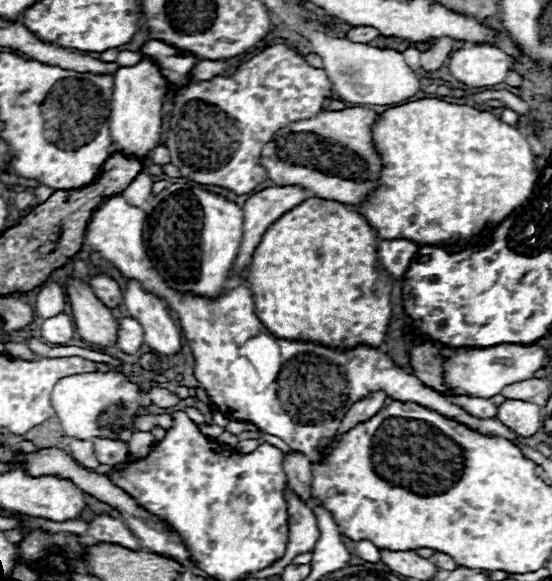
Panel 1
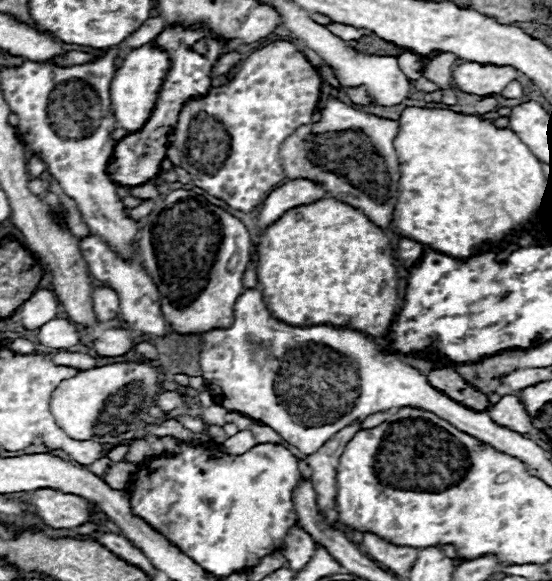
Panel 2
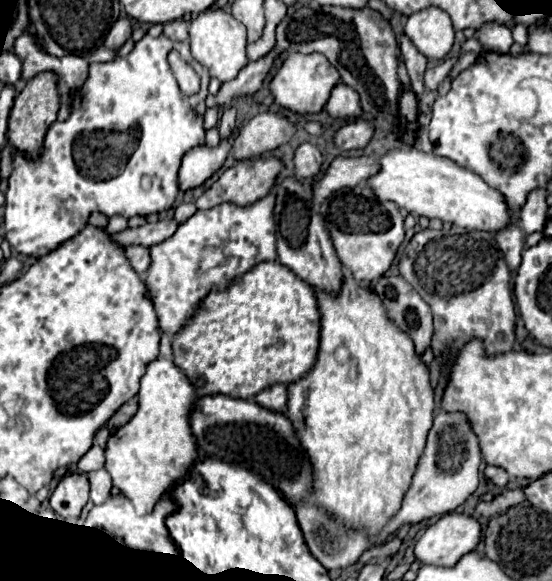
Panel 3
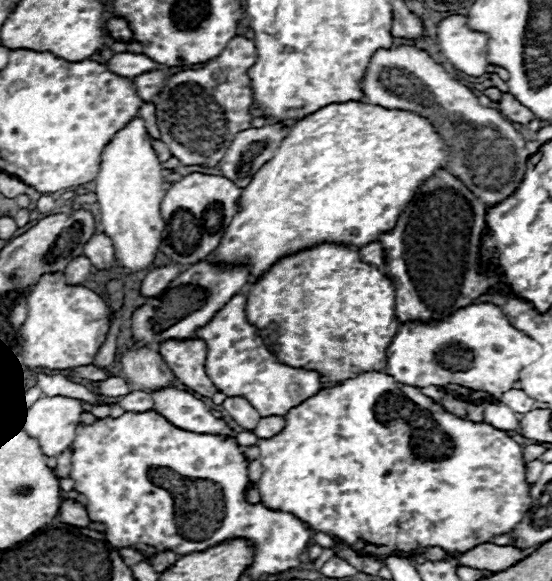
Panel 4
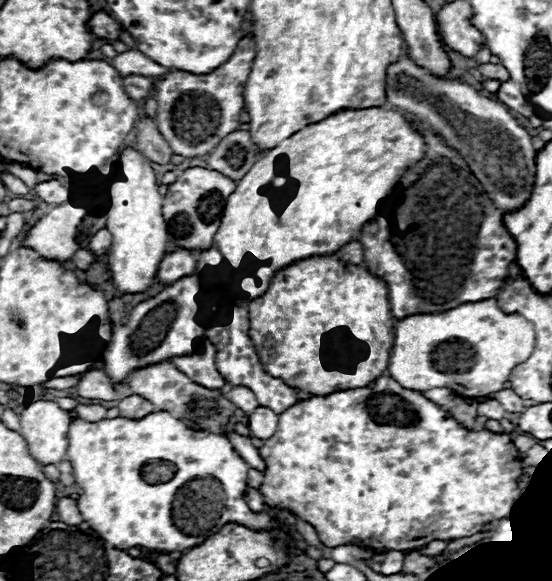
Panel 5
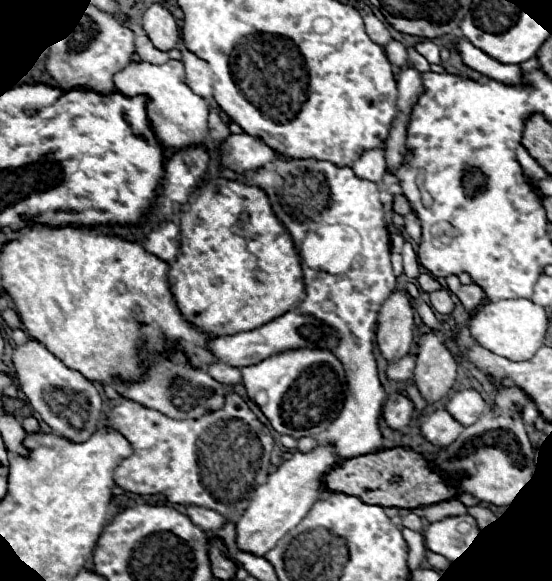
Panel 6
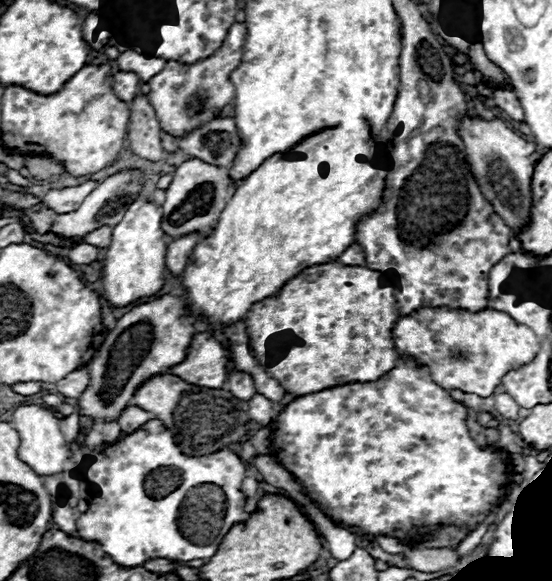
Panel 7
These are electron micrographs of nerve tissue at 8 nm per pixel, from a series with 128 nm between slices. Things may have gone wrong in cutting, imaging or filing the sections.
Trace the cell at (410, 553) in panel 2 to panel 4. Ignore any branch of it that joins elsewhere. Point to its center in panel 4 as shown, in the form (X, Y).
(440, 580)

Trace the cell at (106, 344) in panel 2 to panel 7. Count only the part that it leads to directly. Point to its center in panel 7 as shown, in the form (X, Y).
(178, 253)

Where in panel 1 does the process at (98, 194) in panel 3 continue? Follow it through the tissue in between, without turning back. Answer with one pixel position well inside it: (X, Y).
(229, 505)

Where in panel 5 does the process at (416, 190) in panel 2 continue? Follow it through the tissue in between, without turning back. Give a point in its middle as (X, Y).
(310, 192)

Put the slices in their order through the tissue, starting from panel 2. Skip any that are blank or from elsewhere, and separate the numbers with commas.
2, 1, 6, 3, 4, 5, 7

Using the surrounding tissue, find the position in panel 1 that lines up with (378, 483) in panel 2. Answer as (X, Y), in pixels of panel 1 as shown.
(378, 482)

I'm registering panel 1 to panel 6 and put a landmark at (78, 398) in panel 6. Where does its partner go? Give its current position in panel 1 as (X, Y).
(360, 84)

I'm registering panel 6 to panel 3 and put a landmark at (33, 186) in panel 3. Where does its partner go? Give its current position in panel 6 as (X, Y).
(470, 105)

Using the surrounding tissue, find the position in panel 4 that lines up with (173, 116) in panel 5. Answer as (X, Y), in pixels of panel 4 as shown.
(172, 113)

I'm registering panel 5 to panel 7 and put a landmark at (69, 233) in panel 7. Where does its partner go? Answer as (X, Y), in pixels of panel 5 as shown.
(70, 228)

